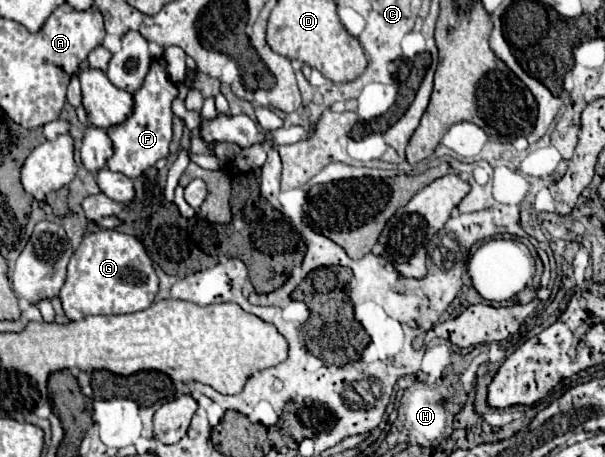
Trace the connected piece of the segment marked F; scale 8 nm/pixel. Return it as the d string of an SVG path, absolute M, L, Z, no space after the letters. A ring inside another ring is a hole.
M155 58L151 70L143 82L143 86L133 94L135 108L133 114L119 126L107 130L109 138L113 140L115 154L109 158L107 166L113 172L121 172L127 178L139 178L147 168L151 168L159 158L169 156L169 142L171 142L171 102L177 96L175 84L169 80L165 70L165 60Z

